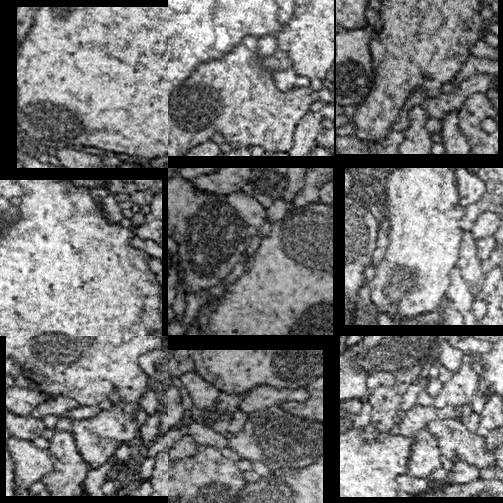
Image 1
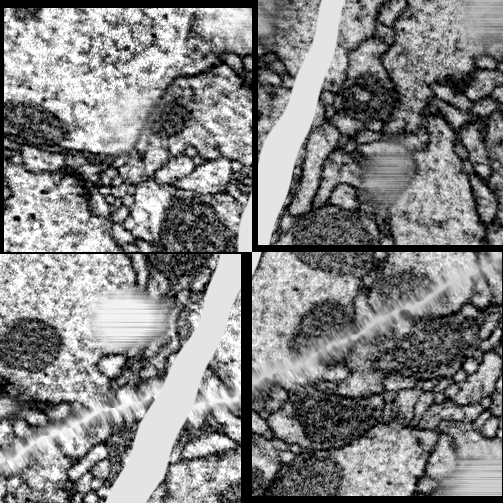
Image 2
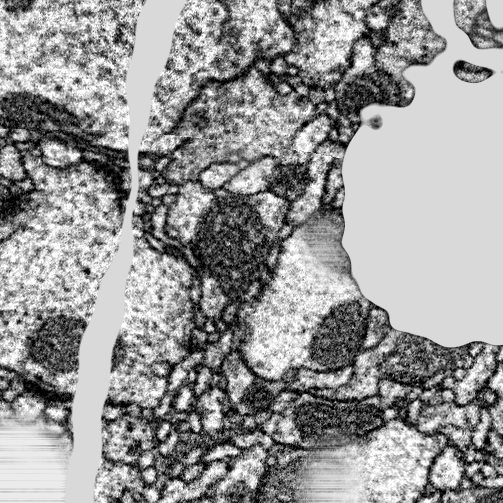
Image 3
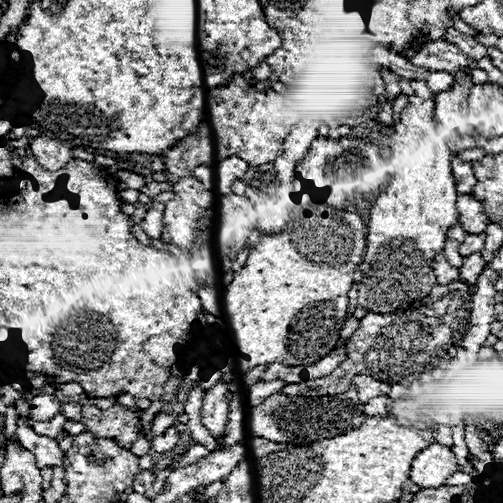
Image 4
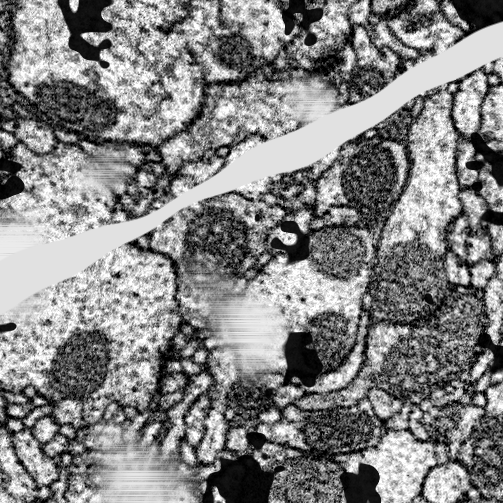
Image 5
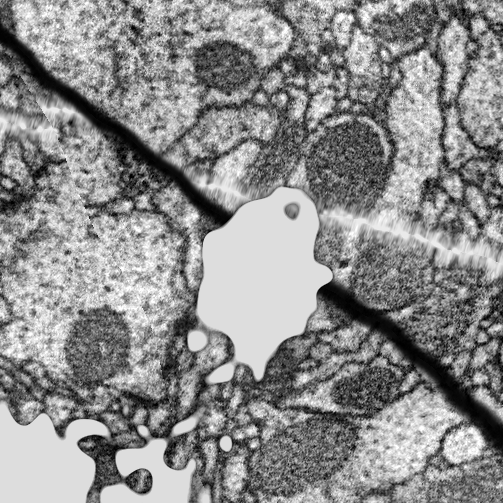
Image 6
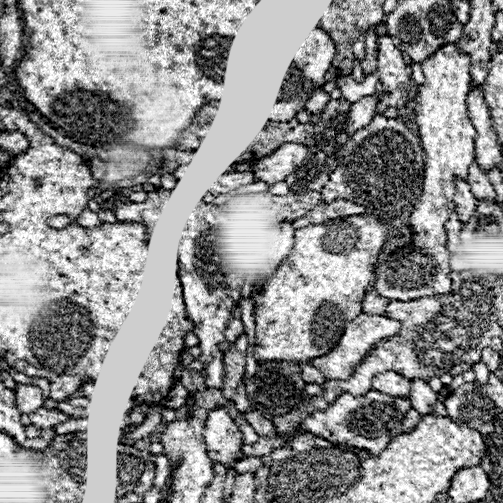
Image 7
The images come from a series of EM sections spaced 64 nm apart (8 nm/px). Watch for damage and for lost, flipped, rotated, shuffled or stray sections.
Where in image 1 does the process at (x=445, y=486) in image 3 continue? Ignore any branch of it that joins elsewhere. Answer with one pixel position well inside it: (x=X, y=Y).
(x=426, y=458)

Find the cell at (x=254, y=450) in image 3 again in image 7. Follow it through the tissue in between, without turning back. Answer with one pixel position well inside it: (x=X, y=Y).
(x=242, y=502)

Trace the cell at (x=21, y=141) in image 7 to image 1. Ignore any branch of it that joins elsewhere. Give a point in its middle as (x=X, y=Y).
(x=79, y=161)

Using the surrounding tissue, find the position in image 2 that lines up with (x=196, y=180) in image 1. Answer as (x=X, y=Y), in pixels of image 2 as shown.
(x=170, y=181)

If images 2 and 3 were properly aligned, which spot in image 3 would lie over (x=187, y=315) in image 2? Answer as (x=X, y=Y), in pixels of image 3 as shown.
(x=242, y=319)

